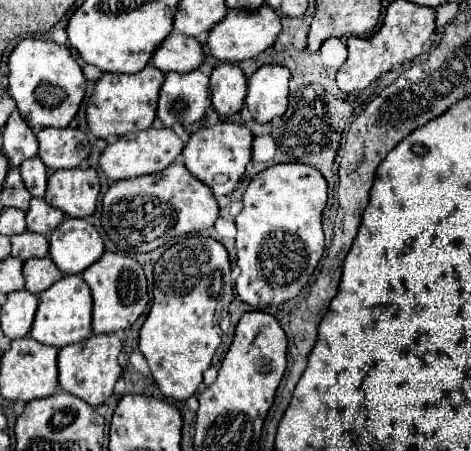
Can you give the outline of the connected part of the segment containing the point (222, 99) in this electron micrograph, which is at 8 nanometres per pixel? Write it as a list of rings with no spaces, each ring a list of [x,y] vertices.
[[[221,64],[211,74],[211,100],[221,116],[237,114],[247,96],[247,76],[237,64]]]

